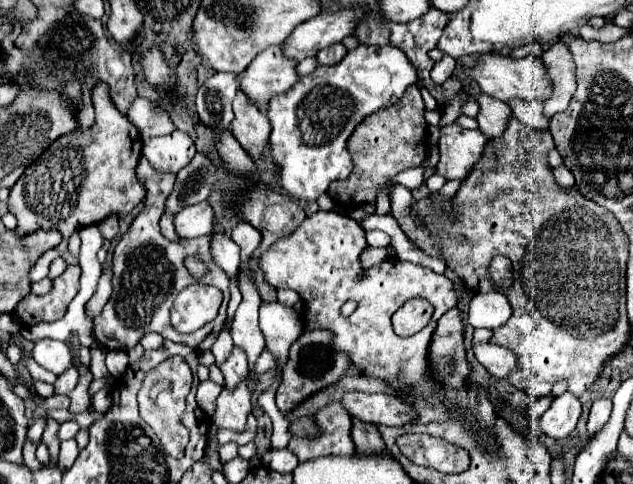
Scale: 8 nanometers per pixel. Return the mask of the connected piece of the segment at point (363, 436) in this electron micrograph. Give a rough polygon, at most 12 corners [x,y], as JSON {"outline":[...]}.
{"outline":[[352,417],[358,453],[386,451],[374,423]]}

